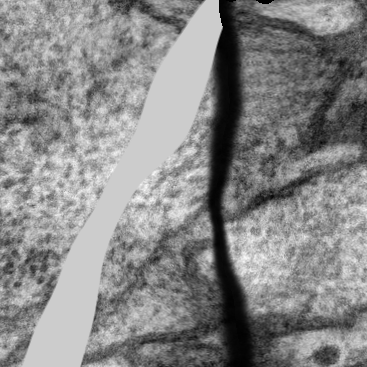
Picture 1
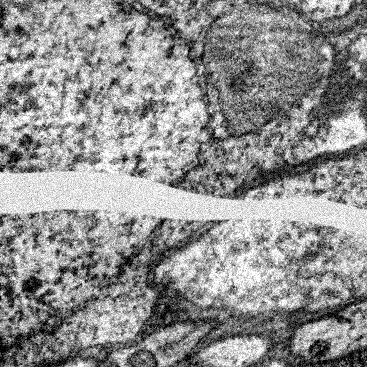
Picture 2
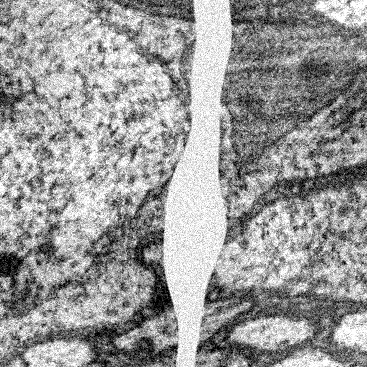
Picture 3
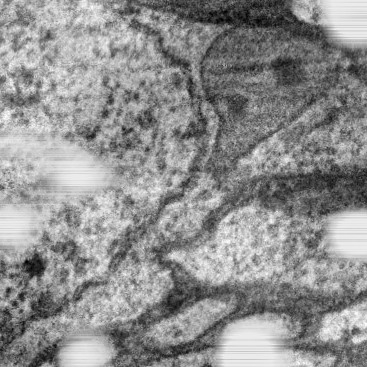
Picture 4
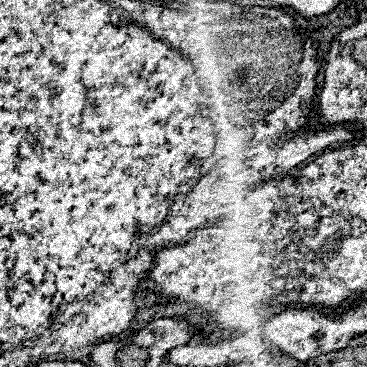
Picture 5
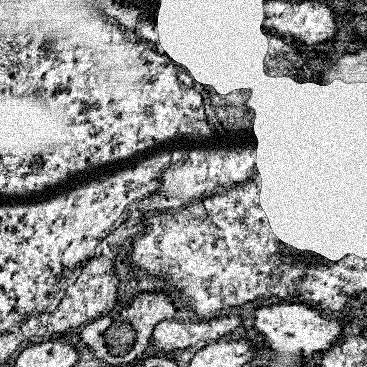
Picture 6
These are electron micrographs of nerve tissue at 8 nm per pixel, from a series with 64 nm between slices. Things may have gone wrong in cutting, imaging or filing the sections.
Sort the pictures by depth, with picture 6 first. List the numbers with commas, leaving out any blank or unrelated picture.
6, 5, 1, 2, 3, 4

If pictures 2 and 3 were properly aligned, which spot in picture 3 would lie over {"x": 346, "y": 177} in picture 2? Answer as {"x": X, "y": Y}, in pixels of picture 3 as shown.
{"x": 361, "y": 189}

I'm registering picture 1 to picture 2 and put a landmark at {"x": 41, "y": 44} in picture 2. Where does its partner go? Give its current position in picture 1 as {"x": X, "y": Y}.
{"x": 44, "y": 48}

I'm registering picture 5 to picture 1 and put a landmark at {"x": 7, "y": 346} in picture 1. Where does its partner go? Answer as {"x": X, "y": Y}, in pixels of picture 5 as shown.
{"x": 18, "y": 366}

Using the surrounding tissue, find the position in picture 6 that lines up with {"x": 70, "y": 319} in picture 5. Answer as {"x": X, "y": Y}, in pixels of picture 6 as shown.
{"x": 65, "y": 296}

